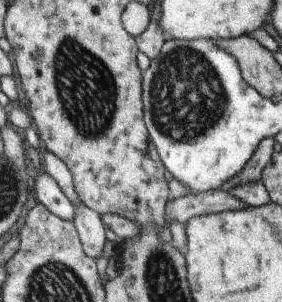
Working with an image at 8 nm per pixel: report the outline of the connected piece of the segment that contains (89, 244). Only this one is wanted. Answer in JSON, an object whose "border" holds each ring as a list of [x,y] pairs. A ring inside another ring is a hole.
{"border":[[[85,204],[74,205],[74,207],[75,217],[72,222],[79,233],[82,248],[89,257],[99,257],[107,241],[106,229],[100,213],[88,208]]]}

